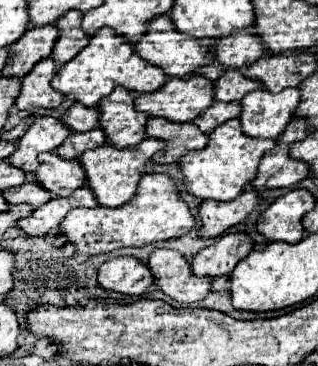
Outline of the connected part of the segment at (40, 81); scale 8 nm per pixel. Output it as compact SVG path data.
M50 57L42 59L32 67L32 71L22 79L20 95L16 97L16 109L28 109L28 107L58 107L64 99L62 93L54 91L50 87L50 79L56 73L56 65Z

